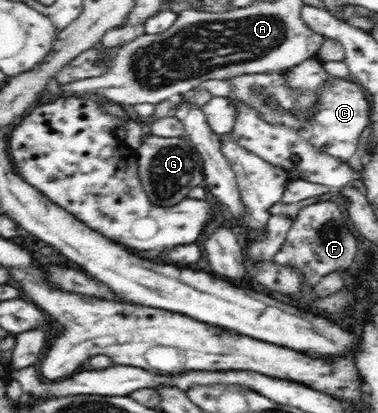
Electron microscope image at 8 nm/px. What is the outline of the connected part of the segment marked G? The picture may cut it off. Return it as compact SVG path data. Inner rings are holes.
M149 135L137 150L137 170L145 193L159 207L177 205L188 197L190 189L203 185L201 156L187 137L157 137Z

